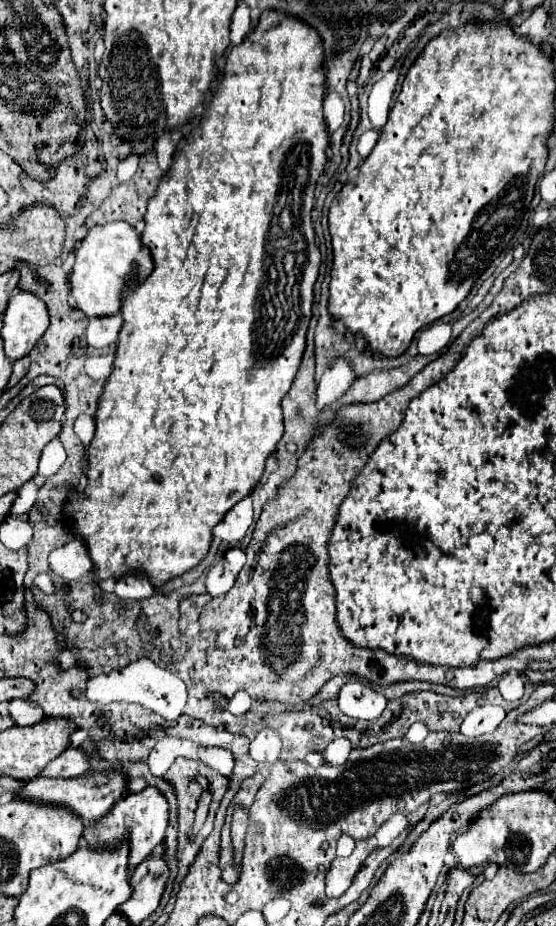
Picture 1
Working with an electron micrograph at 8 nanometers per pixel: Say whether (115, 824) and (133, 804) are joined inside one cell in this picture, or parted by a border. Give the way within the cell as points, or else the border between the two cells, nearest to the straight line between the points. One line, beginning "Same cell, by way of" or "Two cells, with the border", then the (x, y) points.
Same cell, by way of (114, 823)

